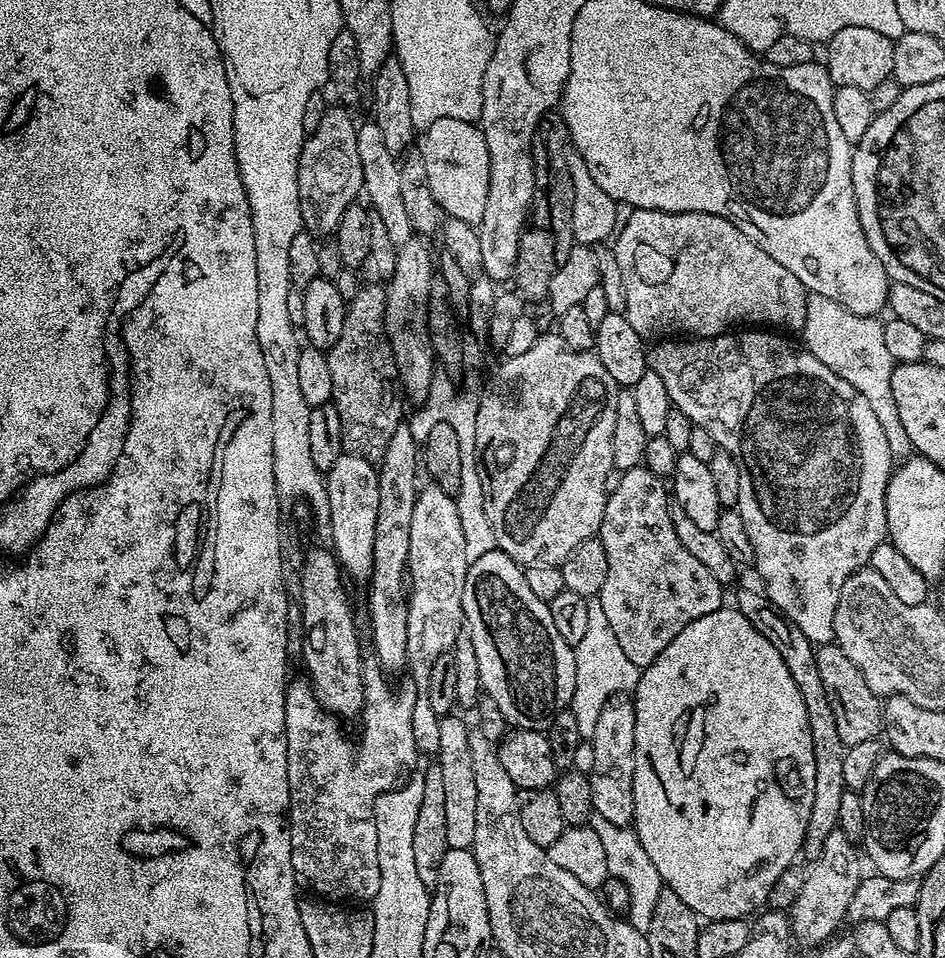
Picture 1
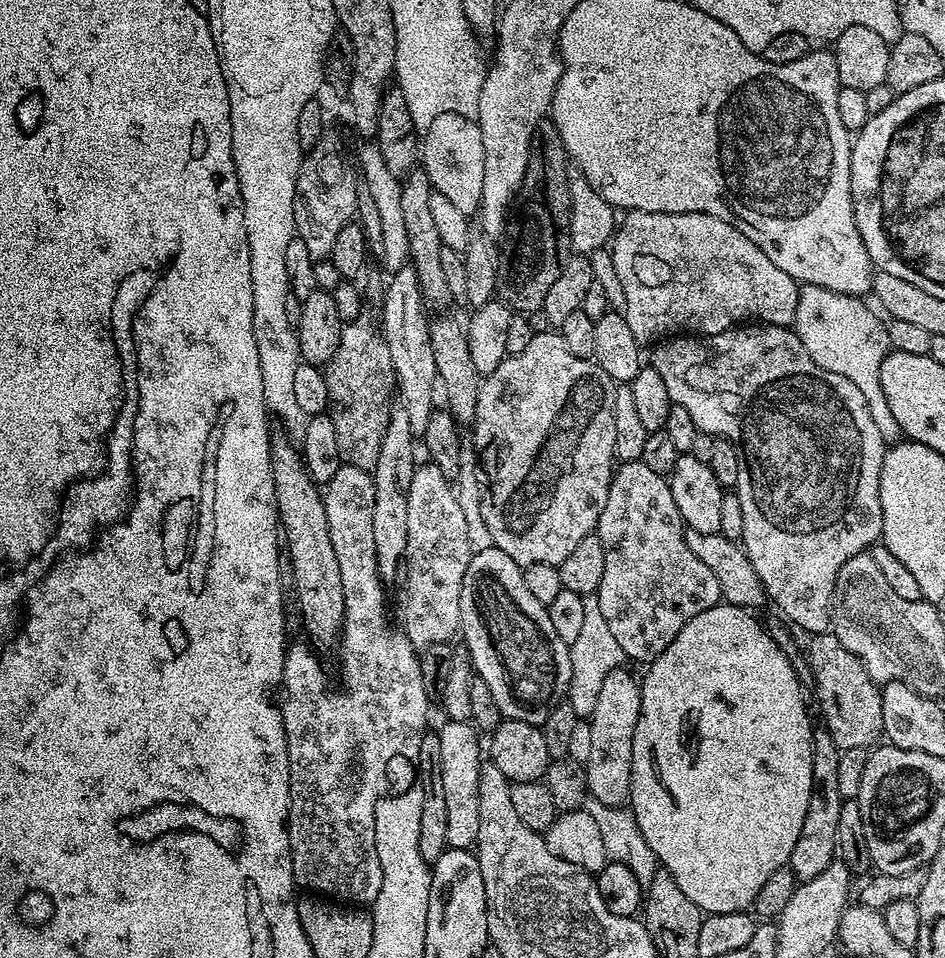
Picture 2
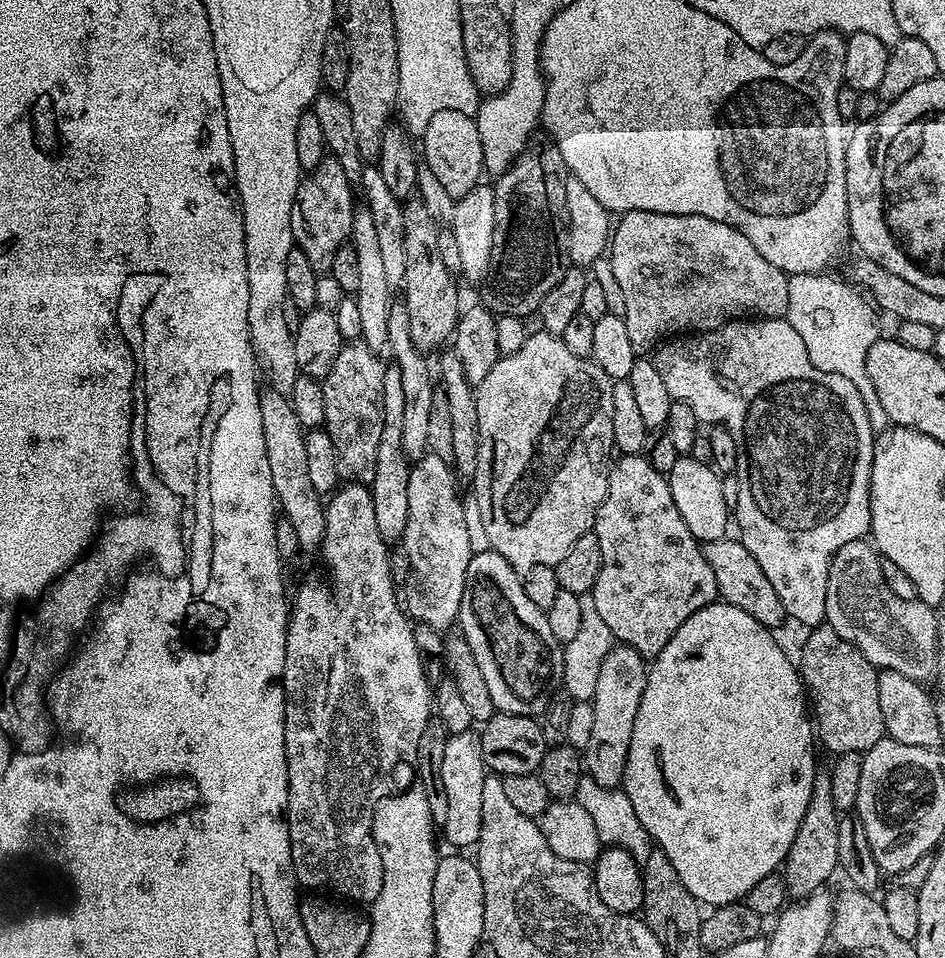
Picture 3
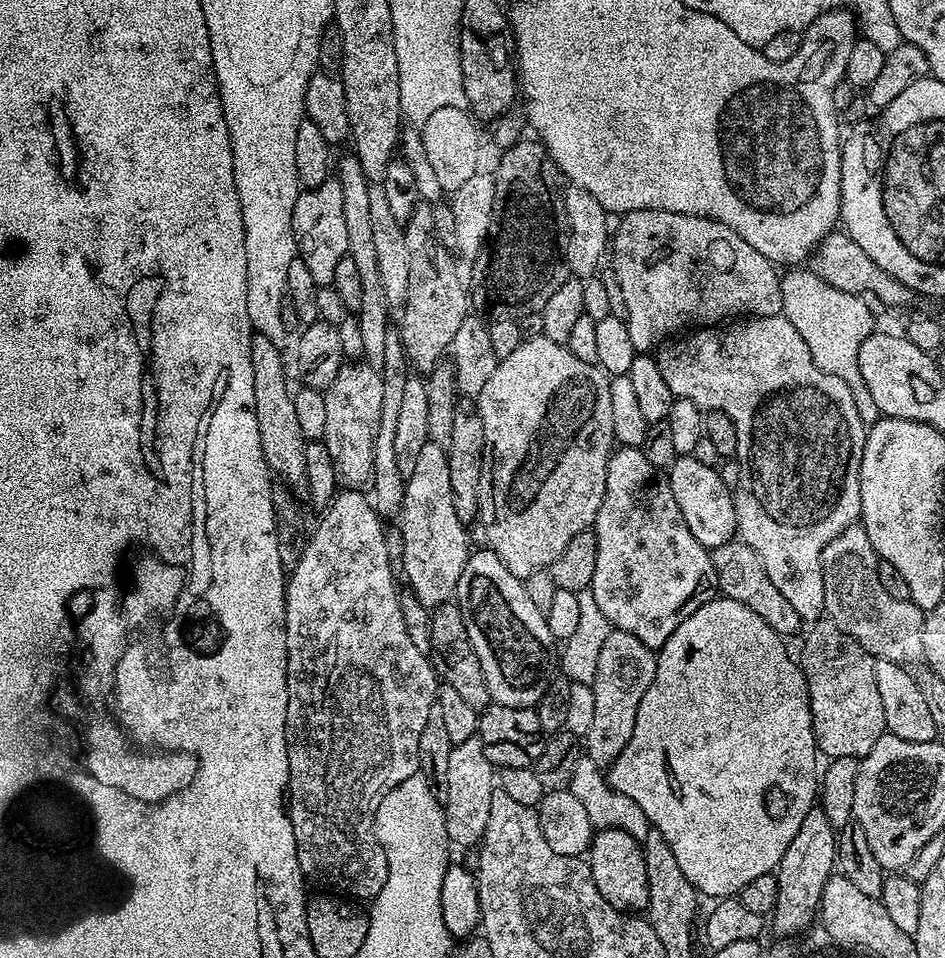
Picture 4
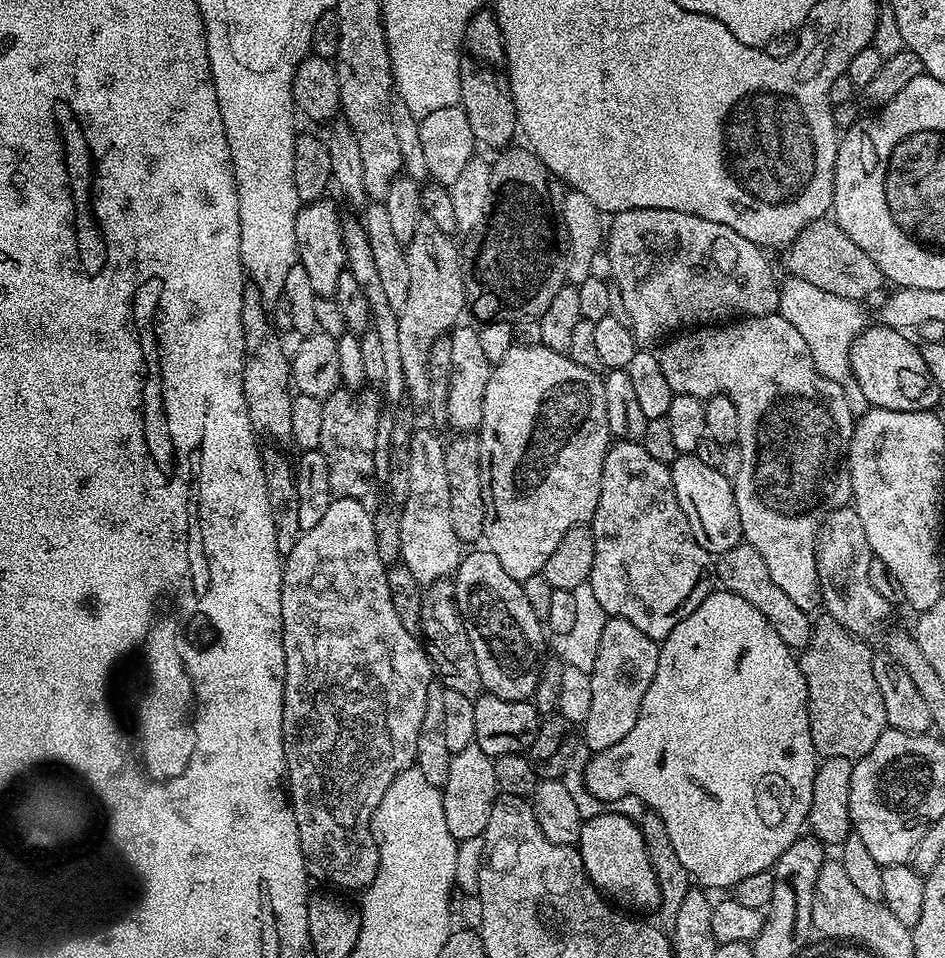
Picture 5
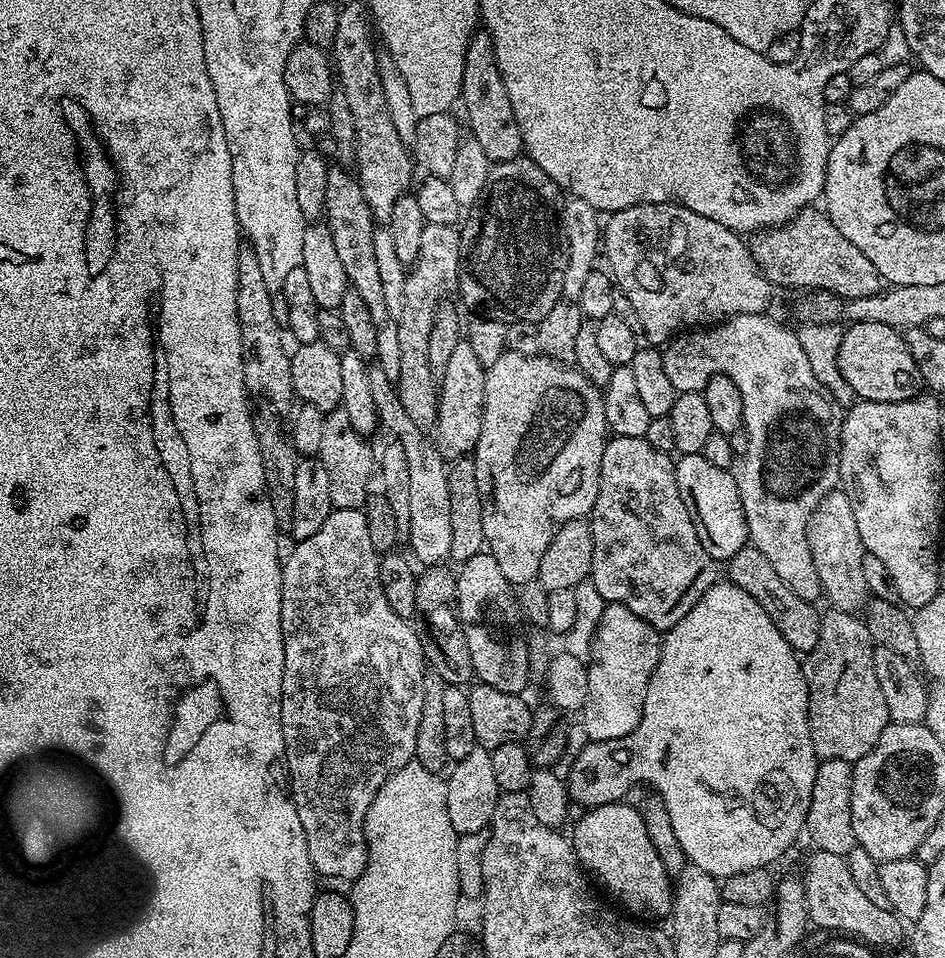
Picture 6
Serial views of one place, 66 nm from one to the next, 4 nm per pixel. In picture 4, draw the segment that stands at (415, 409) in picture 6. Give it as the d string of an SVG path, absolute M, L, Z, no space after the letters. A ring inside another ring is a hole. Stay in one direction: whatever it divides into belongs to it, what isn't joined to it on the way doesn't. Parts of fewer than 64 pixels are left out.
M431 203L417 204L414 214L403 221L403 226L410 261L410 290L402 305L401 312L404 313L400 316L398 331L409 365L417 373L427 374L437 368L443 356L445 359L454 342L454 334L469 316L470 292L460 281L460 272L456 269L457 257L436 237Z

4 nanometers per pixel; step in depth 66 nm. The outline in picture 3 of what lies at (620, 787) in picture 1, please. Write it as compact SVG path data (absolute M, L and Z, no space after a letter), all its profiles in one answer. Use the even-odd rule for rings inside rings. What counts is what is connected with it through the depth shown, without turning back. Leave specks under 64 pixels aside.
M617 643L606 654L602 670L598 670L598 686L590 701L594 712L594 728L590 733L590 742L582 750L582 764L586 774L598 782L598 786L620 788L626 758L630 746L630 734L634 734L634 718L638 714L638 702L646 690L649 665L645 657L630 646Z

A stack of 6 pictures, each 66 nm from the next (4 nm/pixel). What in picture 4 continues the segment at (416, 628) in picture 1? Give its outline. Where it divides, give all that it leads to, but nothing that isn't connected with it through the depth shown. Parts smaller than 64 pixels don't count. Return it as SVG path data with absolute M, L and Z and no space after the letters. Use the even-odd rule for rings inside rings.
M434 443L418 450L414 474L404 481L404 509L400 511L398 527L405 542L403 579L408 580L407 587L429 610L449 603L456 595L458 578L470 555L470 532L454 510L447 451Z

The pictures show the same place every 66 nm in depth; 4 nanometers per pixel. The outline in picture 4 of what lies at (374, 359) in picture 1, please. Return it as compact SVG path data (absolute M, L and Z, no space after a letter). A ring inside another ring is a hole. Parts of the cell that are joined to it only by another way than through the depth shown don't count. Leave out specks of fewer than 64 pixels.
M346 362L340 368L338 378L323 389L326 398L326 430L323 442L330 452L336 483L350 492L367 493L374 482L374 438L378 438L378 422L382 422L382 386L384 380L379 371L367 362Z

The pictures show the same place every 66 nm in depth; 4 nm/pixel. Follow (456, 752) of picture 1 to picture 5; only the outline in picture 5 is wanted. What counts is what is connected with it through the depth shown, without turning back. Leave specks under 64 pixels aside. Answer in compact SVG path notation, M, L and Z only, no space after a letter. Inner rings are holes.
M473 743L466 746L466 750L455 753L450 762L450 774L446 774L442 789L442 810L446 814L446 827L458 842L479 841L486 830L486 822L490 822L490 810L498 795L492 761L493 757L486 755Z

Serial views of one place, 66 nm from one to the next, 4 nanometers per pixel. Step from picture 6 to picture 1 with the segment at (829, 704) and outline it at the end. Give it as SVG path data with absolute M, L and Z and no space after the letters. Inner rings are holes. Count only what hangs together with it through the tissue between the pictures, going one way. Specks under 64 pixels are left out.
M821 644L816 648L818 658L818 675L822 677L822 686L826 686L826 698L830 698L830 707L834 710L834 719L838 725L838 734L844 745L857 744L877 739L884 726L884 709L881 697L866 686L866 678L862 678L862 670L846 658L839 644Z

